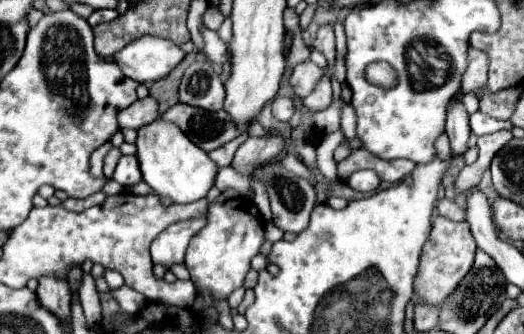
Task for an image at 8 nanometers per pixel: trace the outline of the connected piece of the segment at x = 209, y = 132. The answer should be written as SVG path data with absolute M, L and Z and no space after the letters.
M183 103L169 107L161 115L161 119L175 123L179 129L183 129L189 141L193 141L197 147L201 147L207 153L213 149L219 149L221 145L229 143L231 139L243 133L243 129L233 123L227 111L213 113L213 111L205 111Z

